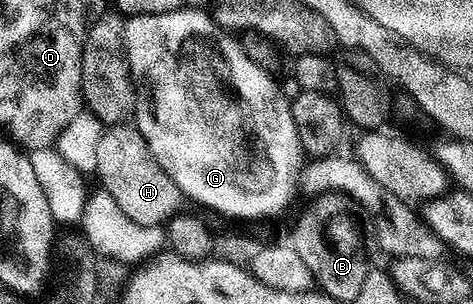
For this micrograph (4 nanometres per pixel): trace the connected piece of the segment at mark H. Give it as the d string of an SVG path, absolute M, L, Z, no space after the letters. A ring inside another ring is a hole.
M118 123L118 125L104 128L101 140L97 143L97 167L96 176L99 177L102 190L108 192L119 205L119 209L139 226L162 226L168 218L177 213L183 203L180 189L165 171L161 171L160 165L153 159L144 136L133 123Z

